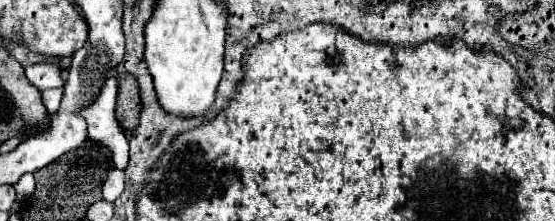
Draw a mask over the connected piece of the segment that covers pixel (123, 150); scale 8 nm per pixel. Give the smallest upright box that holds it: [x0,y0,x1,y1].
[83,75,129,169]

